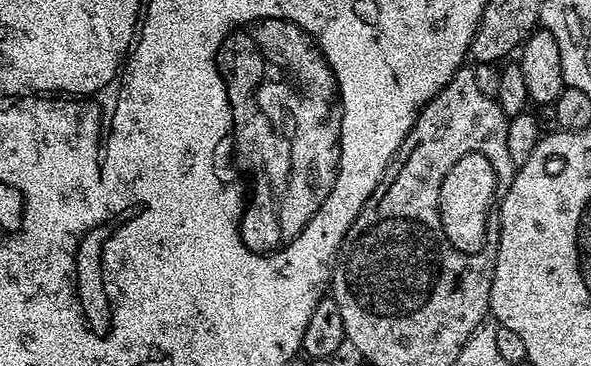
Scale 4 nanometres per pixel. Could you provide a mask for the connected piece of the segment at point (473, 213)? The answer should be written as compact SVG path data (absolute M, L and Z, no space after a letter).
M468 153L455 163L455 167L446 169L441 184L441 226L454 247L464 253L478 253L487 244L485 237L489 233L489 208L497 193L497 170L493 162L488 161L484 153Z

